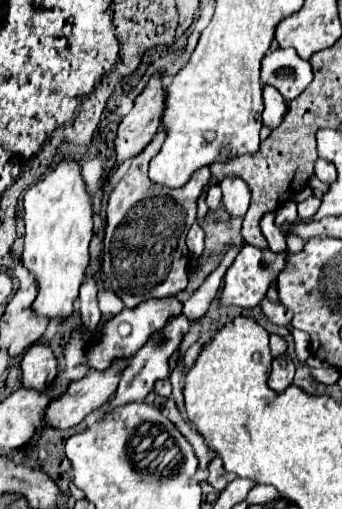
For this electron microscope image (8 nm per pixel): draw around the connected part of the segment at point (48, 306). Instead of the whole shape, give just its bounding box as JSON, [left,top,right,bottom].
[21,160,101,334]

